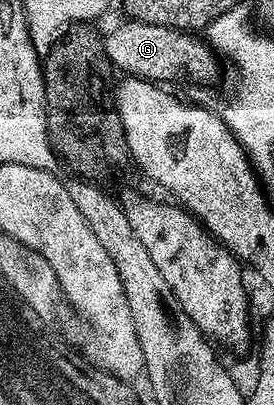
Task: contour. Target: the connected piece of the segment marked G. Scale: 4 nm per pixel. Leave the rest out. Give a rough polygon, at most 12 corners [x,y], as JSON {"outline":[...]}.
{"outline":[[124,19],[103,36],[127,76],[211,84],[220,57],[206,39]]}

